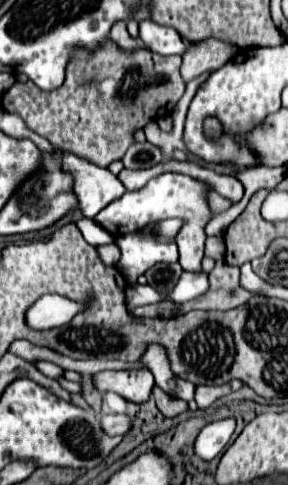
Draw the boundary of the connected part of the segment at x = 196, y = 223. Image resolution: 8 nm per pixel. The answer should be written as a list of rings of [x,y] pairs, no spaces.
[[[162,173],[154,179],[148,181],[146,187],[138,189],[138,191],[126,191],[120,199],[112,201],[108,207],[104,207],[96,221],[98,225],[102,225],[112,237],[120,237],[126,233],[134,233],[140,231],[144,225],[152,223],[152,221],[162,221],[168,217],[180,217],[186,219],[186,225],[180,229],[176,241],[180,247],[180,265],[184,271],[190,273],[202,273],[202,257],[204,257],[204,225],[210,221],[210,209],[208,203],[204,199],[208,191],[208,185],[194,181],[186,175],[180,173]]]

